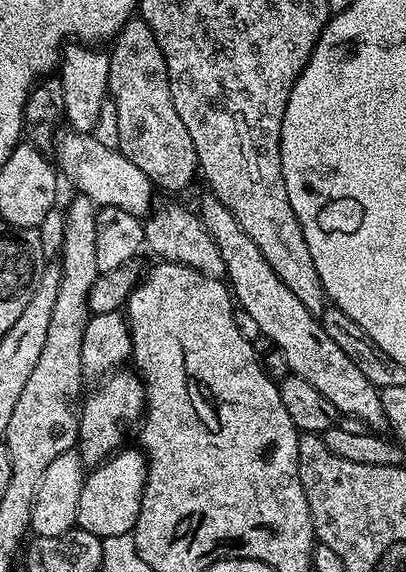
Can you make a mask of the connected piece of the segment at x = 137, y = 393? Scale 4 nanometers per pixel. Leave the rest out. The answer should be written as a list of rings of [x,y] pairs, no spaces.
[[[116,371],[103,382],[97,393],[92,393],[84,401],[84,406],[79,406],[78,416],[80,418],[80,435],[78,438],[78,452],[85,466],[95,467],[104,462],[125,444],[124,428],[131,421],[139,422],[144,412],[146,404],[146,385],[135,372],[124,373],[125,371]]]

